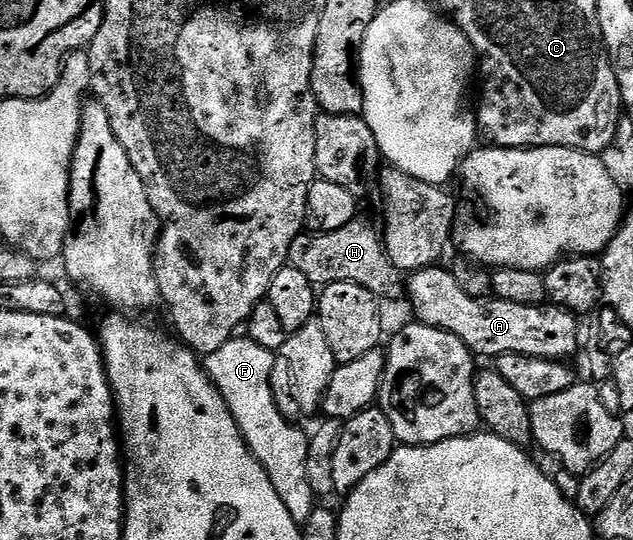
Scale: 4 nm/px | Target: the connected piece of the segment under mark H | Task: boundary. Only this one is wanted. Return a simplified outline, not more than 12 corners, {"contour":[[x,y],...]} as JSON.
{"contour":[[368,220],[301,232],[288,264],[317,286],[354,282],[405,295],[381,229]]}

